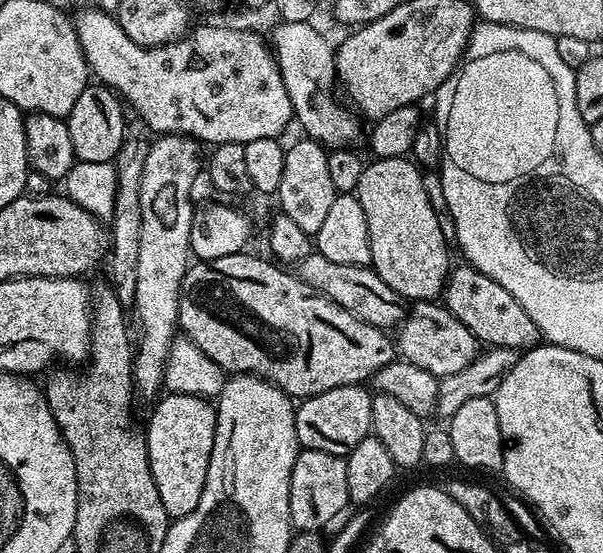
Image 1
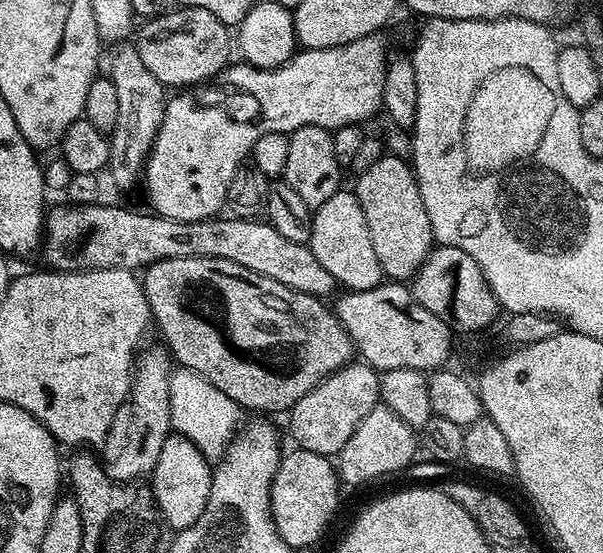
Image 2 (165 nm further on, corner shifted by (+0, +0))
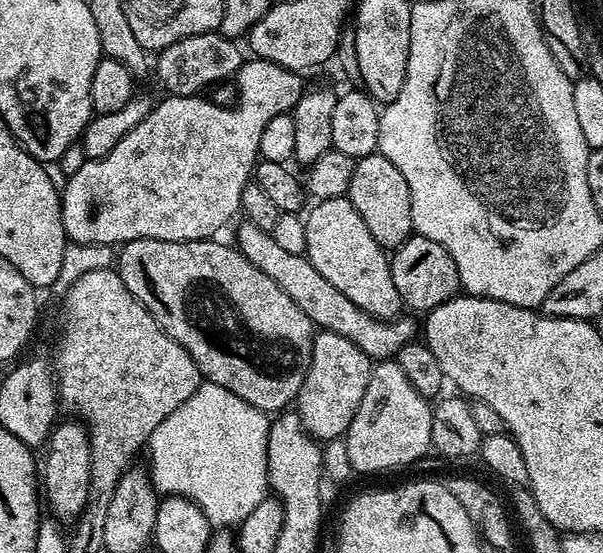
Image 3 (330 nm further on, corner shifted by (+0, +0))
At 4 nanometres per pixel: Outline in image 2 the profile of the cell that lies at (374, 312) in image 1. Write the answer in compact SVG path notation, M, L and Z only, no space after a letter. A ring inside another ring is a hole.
M62 202L57 208L49 207L44 218L44 236L42 253L49 269L57 272L74 272L89 268L127 268L143 270L148 265L166 258L226 258L230 262L238 262L238 266L246 266L246 270L254 270L254 274L262 274L266 278L274 278L274 282L282 282L282 286L293 288L296 292L305 292L317 298L328 298L337 291L336 279L330 275L314 258L307 244L290 242L283 234L278 234L274 226L260 220L235 220L232 216L217 215L211 220L195 220L182 222L174 218L157 216L151 211L131 212L128 208L119 208L116 204L74 204Z

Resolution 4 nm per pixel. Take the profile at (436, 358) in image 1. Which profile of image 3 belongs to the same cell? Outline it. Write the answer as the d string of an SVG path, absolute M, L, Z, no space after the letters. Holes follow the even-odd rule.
M247 222L241 225L236 232L236 240L234 239L235 247L239 248L254 266L258 266L258 270L262 270L266 278L274 278L274 282L278 282L278 286L286 290L286 294L290 294L290 299L298 305L298 310L302 310L302 314L306 314L306 318L310 318L317 329L342 334L342 338L350 338L354 346L361 348L376 362L395 357L396 351L406 346L417 335L417 321L415 324L412 320L404 320L405 318L380 320L376 316L366 314L361 308L354 306L354 302L350 302L350 298L346 298L342 290L330 286L330 282L326 282L326 278L322 278L322 274L314 270L307 255L295 256L290 249L283 248L275 240L277 237L273 233L258 230L258 226Z

